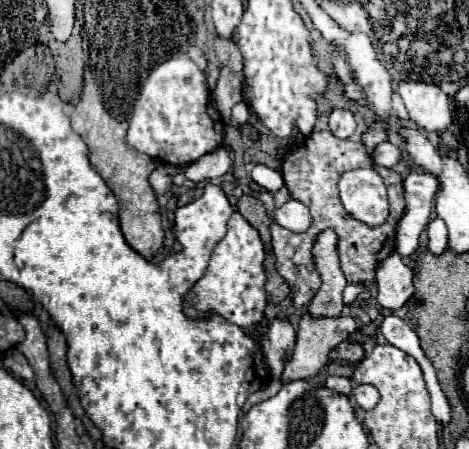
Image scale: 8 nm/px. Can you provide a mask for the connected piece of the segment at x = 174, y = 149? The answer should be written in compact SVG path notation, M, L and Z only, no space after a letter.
M186 53L160 63L148 75L140 97L134 103L126 143L152 159L186 167L202 155L218 149L222 145L222 137L224 125L212 105L206 73Z

